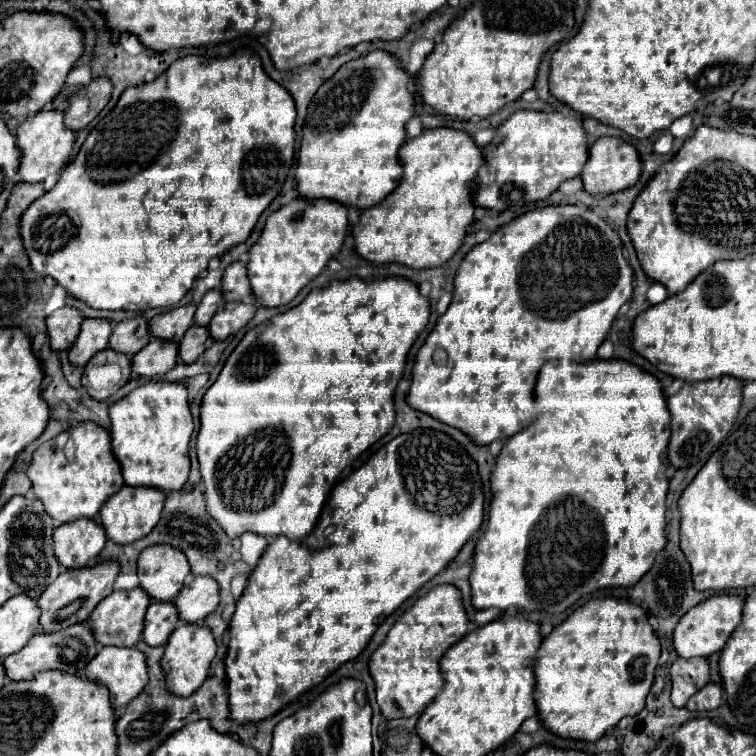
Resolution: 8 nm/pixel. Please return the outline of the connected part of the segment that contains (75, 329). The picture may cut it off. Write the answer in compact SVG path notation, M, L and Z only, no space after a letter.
M63 306L47 316L47 330L53 350L69 350L77 340L83 324L83 314L77 308Z

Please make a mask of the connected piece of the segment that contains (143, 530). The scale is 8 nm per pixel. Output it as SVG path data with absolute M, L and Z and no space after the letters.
M123 486L117 494L113 494L101 508L99 520L105 526L107 536L117 544L129 544L143 536L147 536L161 518L161 508L165 504L165 492L157 492L157 488L141 488L141 486Z

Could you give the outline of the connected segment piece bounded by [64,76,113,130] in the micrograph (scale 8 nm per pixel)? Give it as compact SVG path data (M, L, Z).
M107 76L93 78L89 86L73 94L68 100L65 125L71 130L85 128L109 102L113 94L113 82Z

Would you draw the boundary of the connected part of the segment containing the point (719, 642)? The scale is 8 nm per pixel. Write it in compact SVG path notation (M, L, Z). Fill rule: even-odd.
M737 594L711 596L711 598L703 600L701 604L693 606L679 620L679 624L673 632L673 644L675 644L677 654L681 658L695 658L695 656L711 656L715 652L721 652L723 646L727 644L729 636L733 634L733 630L737 630L737 626L741 624L743 608L745 608L745 598L741 598Z

